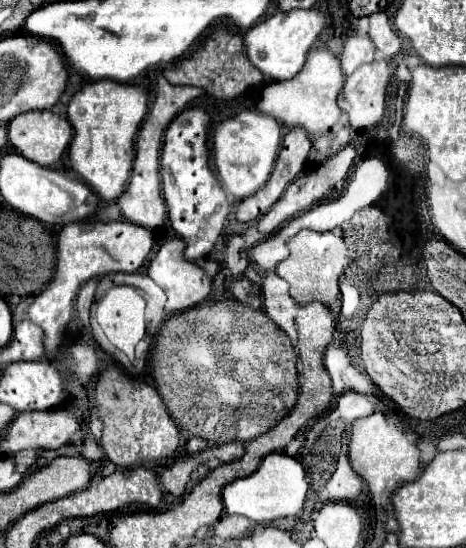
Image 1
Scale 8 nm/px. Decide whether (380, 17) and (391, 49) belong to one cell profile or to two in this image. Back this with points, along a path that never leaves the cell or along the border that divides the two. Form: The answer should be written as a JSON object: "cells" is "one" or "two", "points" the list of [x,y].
{"cells":"one","points":[[390,36]]}

